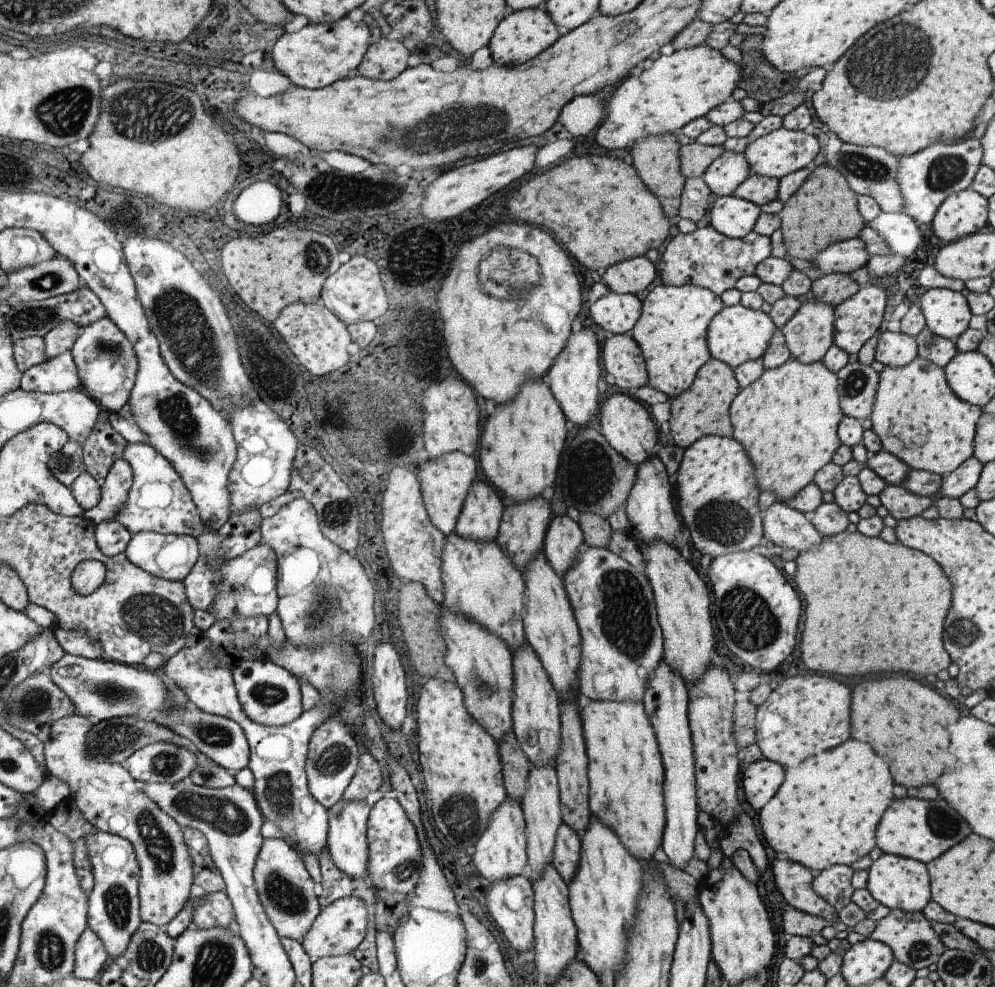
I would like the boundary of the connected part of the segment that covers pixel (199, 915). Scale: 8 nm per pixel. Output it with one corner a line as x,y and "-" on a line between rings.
194,887
193,890
196,893
196,896
190,896
190,898
197,897
196,900
196,908
194,908
194,918
192,918
193,923
198,926
198,928
202,928
202,930
210,930
210,928
226,928
228,932
232,932
232,929
229,929
230,926
235,927
233,914
233,906
232,902
230,902
230,898
226,896
226,893
222,891
218,892
201,892
199,887

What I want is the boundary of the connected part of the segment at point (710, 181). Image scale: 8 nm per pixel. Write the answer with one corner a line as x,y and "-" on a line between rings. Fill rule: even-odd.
725,150
708,168
702,180
717,197
733,195
751,174
744,153

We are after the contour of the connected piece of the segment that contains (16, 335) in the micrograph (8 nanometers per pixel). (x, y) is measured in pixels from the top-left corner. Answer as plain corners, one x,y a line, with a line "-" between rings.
86,286
77,291
43,299
42,301
17,303
10,308
4,309
4,316
10,337
13,341
18,341
30,336
43,337
54,326
66,320
70,320
80,326
90,325
105,318
107,313
98,296

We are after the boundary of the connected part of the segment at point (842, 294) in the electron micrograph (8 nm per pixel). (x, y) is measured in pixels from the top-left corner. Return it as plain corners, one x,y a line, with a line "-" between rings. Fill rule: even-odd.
847,273
823,275
822,278
813,280
811,283
814,300
830,304
832,308
852,298
860,289
860,285
856,284

